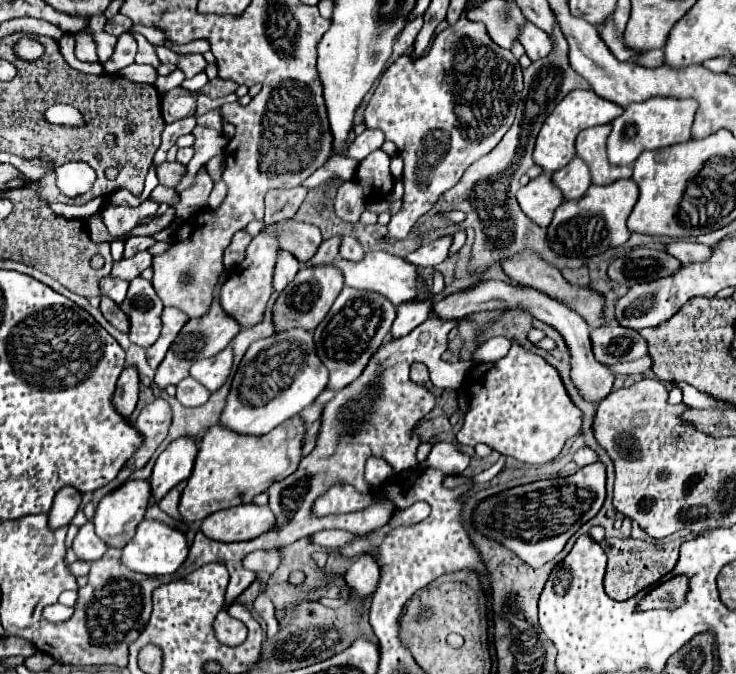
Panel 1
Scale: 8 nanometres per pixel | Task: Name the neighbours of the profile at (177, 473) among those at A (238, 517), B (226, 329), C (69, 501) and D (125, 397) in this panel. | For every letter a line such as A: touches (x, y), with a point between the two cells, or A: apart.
A: apart
B: apart
C: apart
D: apart

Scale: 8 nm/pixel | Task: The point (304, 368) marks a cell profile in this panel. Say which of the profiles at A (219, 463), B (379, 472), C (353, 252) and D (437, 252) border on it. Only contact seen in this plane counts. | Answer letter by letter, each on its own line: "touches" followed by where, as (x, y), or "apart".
A: touches (256, 435)
B: apart
C: apart
D: apart

